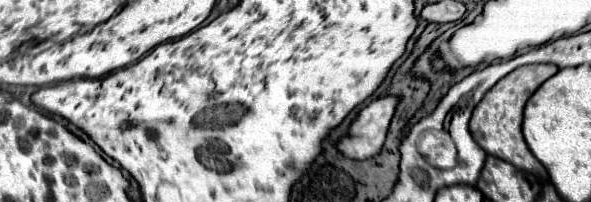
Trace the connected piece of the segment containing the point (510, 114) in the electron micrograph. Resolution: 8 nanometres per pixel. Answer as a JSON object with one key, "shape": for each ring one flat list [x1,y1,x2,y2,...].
{"shape":[[534,64,534,66,516,68,514,72,504,76,500,82,496,82,496,86,492,86,488,90,488,94,482,98,482,102,474,108,474,114,470,120,470,132,472,132,474,140,480,144,480,148,484,148,492,156,498,156,500,160,514,164,516,168,522,168,522,170,542,178,544,182,548,180,548,172,534,158,534,154,530,152,530,148,524,140,522,112,524,112,528,98,534,94,534,90,542,82,546,82,550,76,554,76,556,72,558,72,558,66,554,66,554,64]]}

